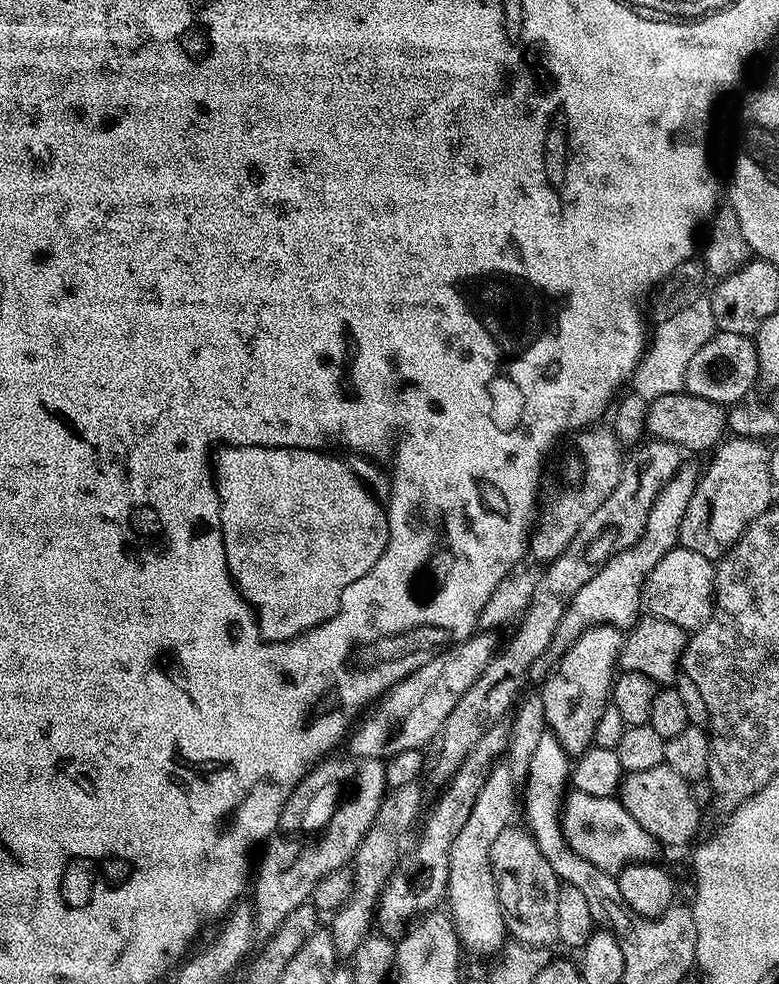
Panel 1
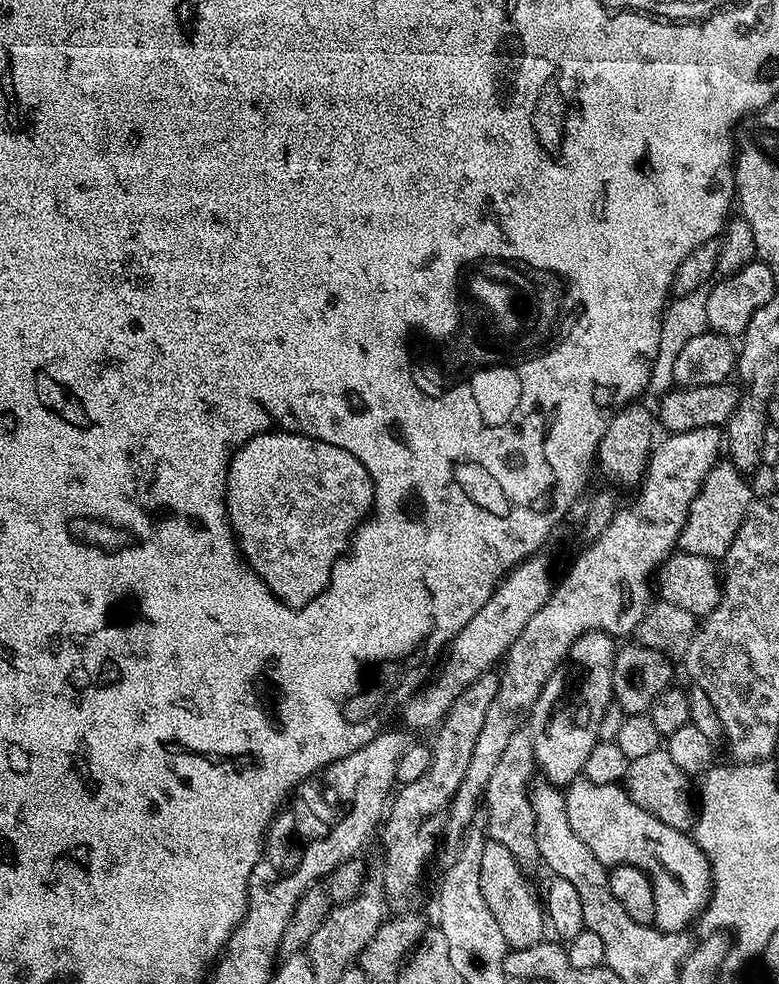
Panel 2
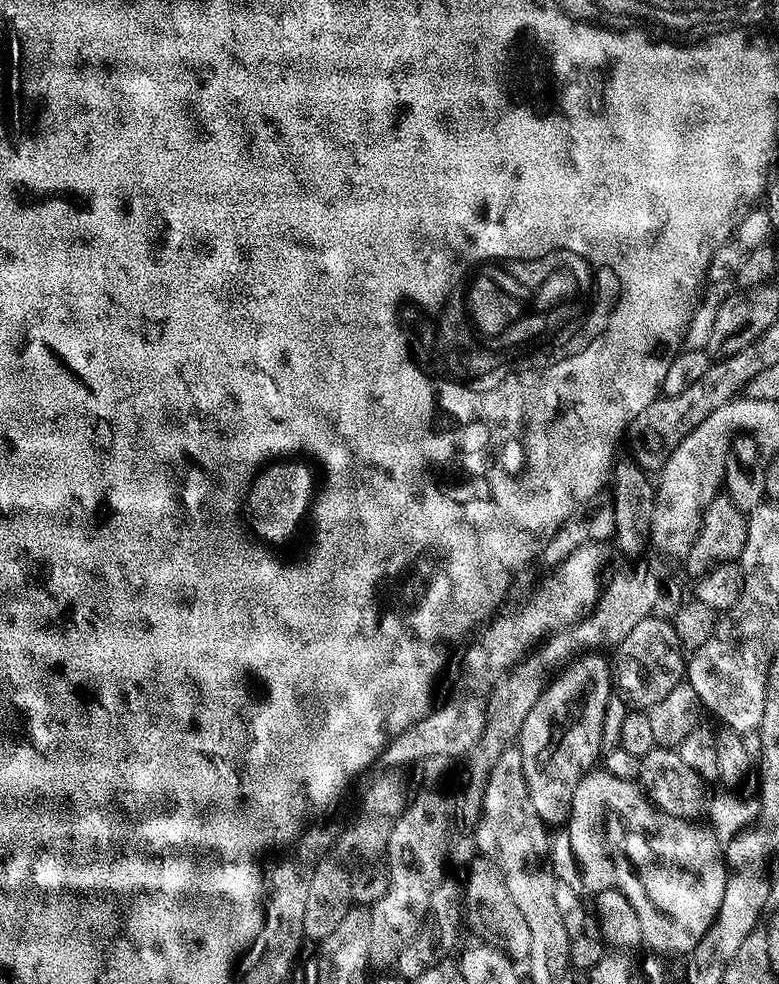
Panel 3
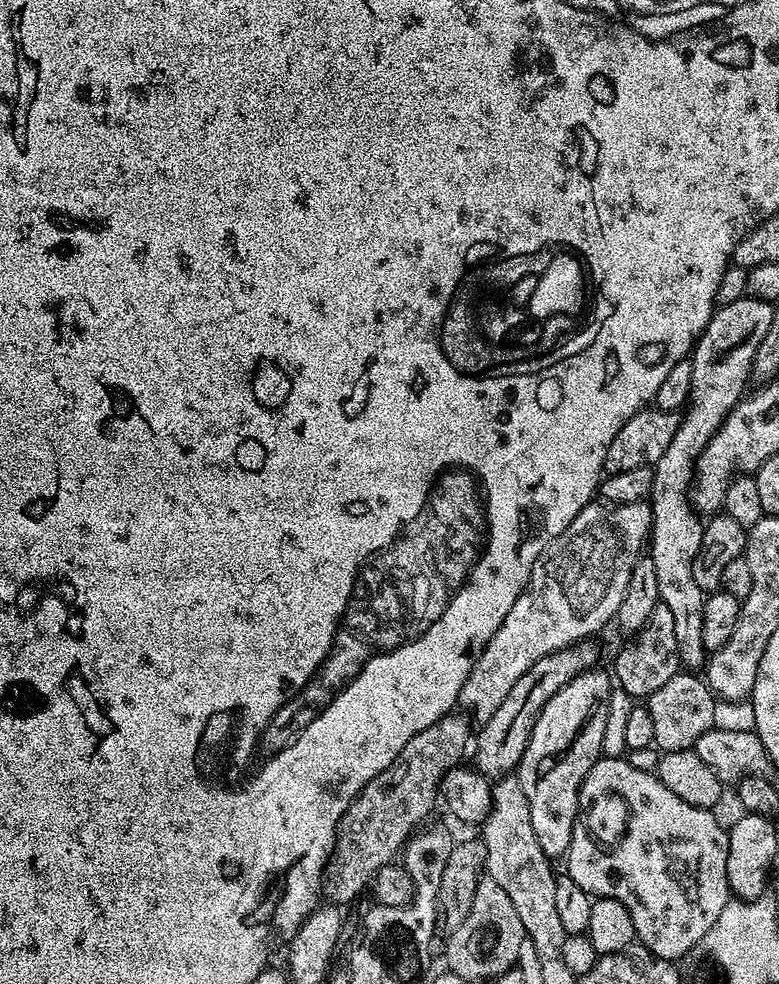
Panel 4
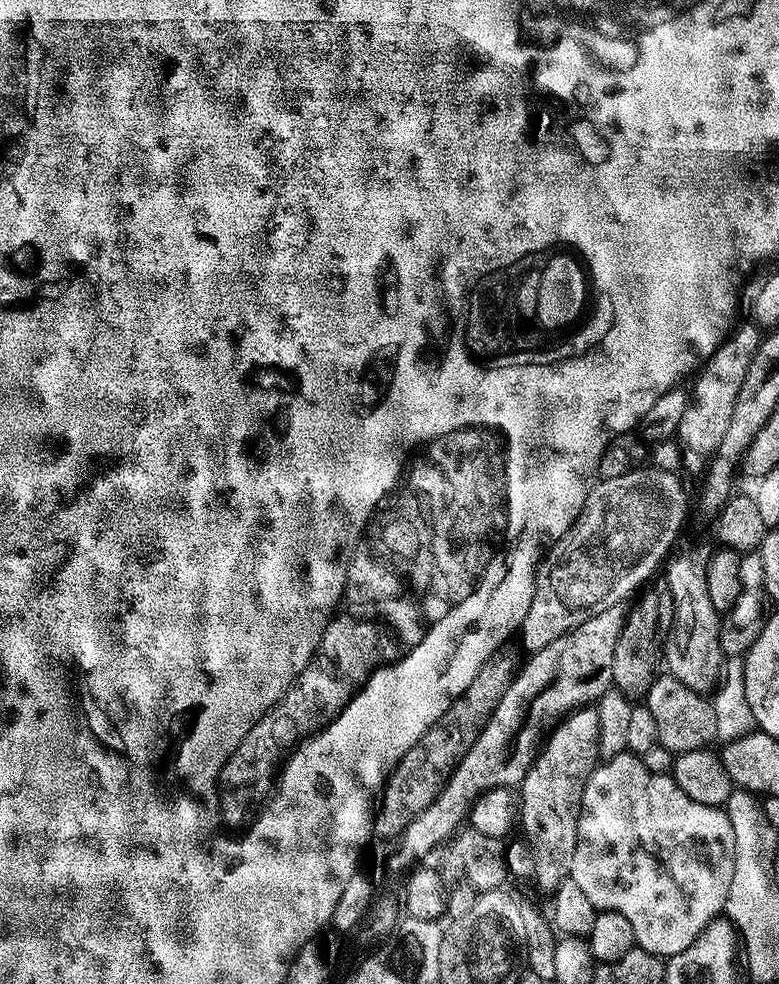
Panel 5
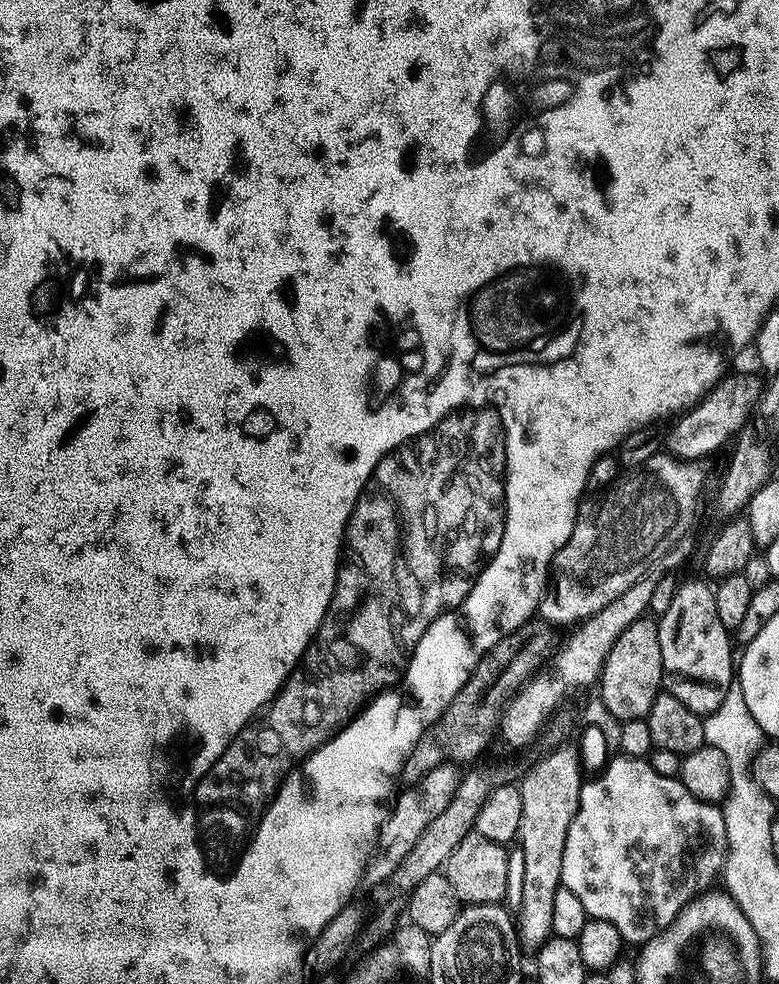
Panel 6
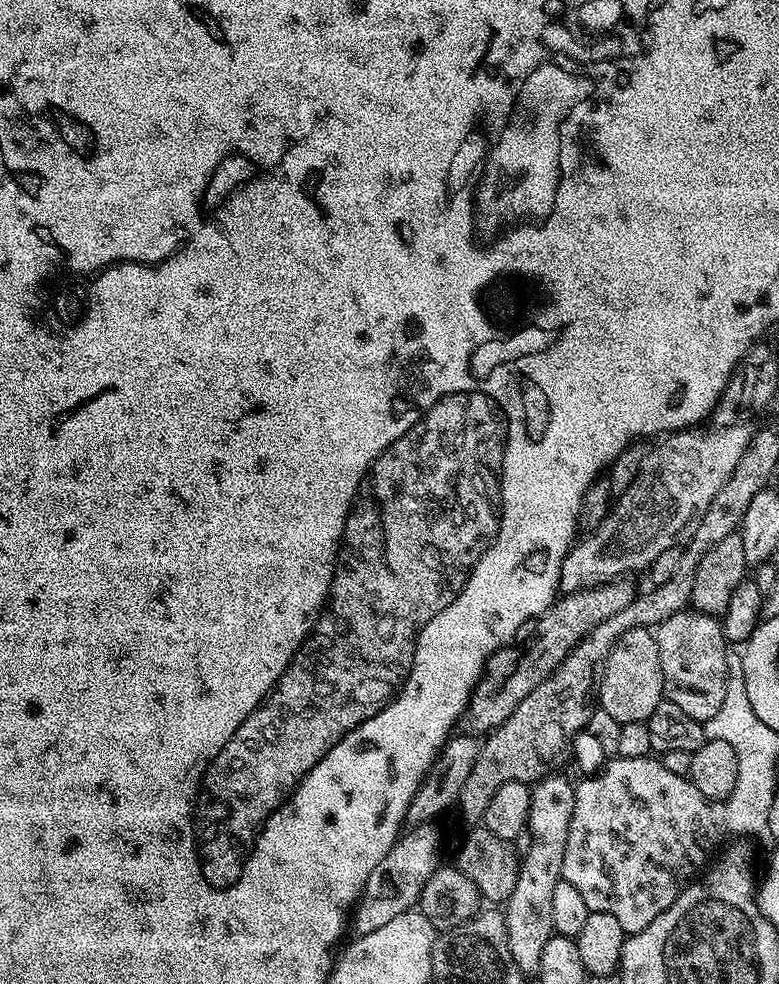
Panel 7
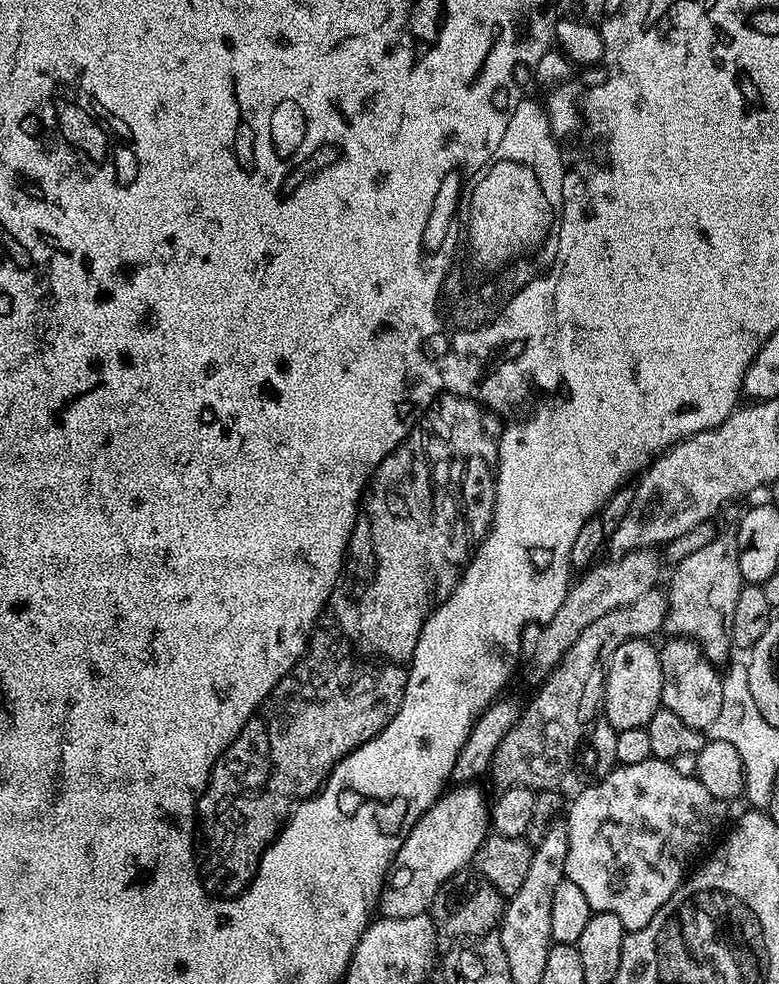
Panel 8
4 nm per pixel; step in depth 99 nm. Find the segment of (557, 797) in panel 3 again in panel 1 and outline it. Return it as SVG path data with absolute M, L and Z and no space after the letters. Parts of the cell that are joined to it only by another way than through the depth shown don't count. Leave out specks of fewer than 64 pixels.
M609 624L587 628L577 640L561 651L555 661L556 669L547 673L538 695L544 703L544 722L547 731L558 738L569 757L577 758L593 747L598 718L609 707L614 681L618 675L615 665L620 660L621 629Z

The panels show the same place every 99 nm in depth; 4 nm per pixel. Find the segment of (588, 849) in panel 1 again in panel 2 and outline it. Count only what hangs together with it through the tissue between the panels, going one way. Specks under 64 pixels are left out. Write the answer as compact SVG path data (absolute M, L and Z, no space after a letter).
M585 778L573 779L566 788L566 814L570 818L570 826L574 826L574 834L594 850L594 858L605 866L629 864L645 872L650 878L654 890L655 927L664 932L684 932L692 919L703 913L712 894L712 872L707 856L696 844L688 832L674 830L674 826L666 826L654 814L642 810L632 801L628 793L619 783L598 785Z

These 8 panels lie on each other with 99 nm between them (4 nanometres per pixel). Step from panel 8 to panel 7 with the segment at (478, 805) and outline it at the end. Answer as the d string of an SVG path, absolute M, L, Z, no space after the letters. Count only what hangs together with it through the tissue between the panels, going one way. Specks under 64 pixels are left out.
M431 823L419 825L408 837L405 835L397 839L389 847L388 853L380 857L380 864L374 866L364 891L354 905L354 919L351 924L353 923L353 933L356 936L374 934L374 930L378 930L378 926L386 926L390 918L398 918L398 914L413 911L417 907L422 888L441 863L440 836L432 827Z

